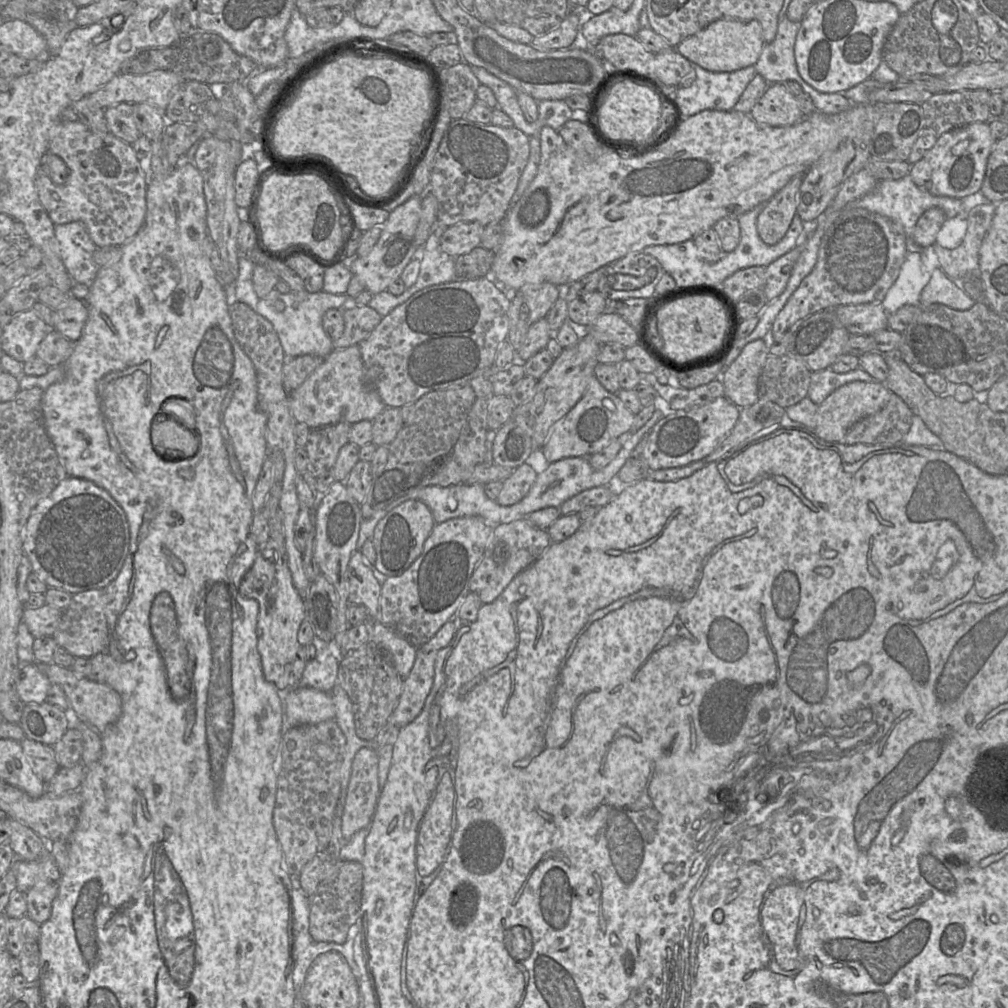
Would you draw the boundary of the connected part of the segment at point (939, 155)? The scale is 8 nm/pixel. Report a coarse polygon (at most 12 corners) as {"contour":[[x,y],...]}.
{"contour":[[986,122],[946,132],[910,177],[935,196],[981,190],[996,141]]}

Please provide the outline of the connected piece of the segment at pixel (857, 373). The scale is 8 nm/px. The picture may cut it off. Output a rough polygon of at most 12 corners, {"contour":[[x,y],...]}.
{"contour":[[859,367],[814,371],[807,396],[819,406],[837,388],[875,379]]}

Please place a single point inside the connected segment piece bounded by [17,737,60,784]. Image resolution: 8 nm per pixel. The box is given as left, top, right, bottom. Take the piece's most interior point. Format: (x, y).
(42, 757)

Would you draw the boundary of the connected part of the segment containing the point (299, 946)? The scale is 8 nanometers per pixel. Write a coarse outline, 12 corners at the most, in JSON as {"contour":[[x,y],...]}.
{"contour":[[292,889],[292,982],[336,943],[314,941],[309,896]]}

